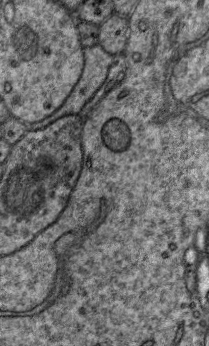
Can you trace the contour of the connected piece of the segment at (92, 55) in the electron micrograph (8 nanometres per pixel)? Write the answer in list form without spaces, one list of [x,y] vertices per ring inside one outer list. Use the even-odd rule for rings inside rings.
[[[99,44],[84,48],[84,68],[81,77],[64,104],[52,115],[29,125],[29,130],[47,127],[66,115],[77,115],[105,82],[113,56]]]

